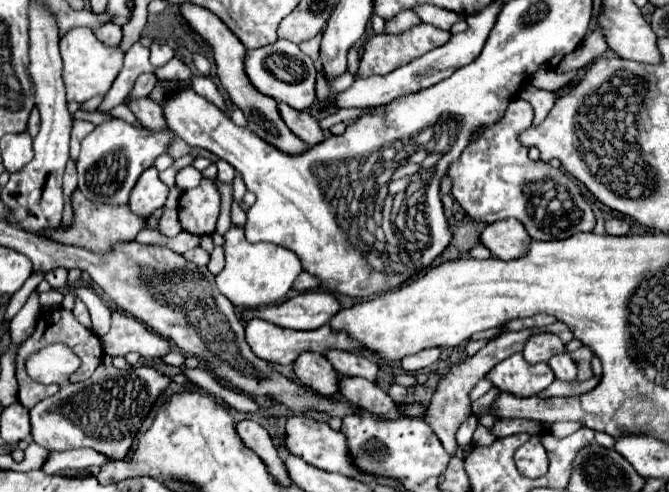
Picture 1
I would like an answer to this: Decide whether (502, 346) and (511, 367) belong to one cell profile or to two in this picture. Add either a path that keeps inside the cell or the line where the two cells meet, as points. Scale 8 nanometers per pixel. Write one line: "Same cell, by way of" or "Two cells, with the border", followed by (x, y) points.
Two cells, with the border (486, 377), (488, 372), (498, 362), (509, 358), (512, 354), (522, 353)

